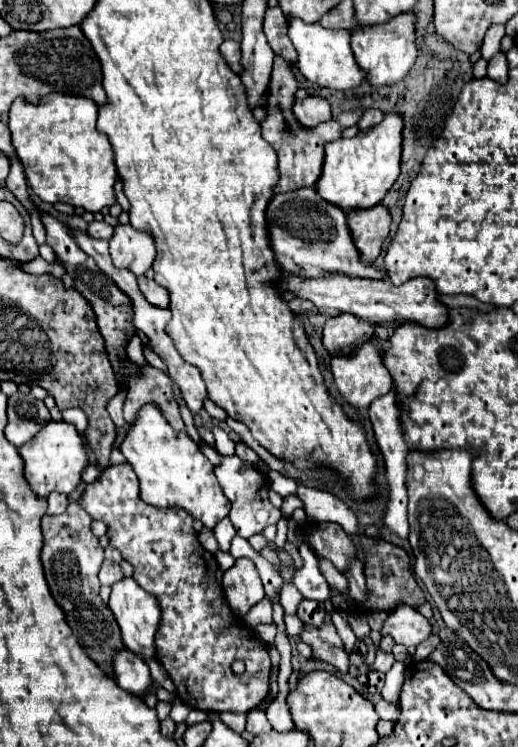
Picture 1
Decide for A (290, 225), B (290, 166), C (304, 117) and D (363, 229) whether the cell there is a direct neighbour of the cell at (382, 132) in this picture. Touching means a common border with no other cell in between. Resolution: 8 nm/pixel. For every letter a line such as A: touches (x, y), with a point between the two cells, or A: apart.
A: touches (328, 201)
B: touches (323, 159)
C: apart
D: touches (364, 208)

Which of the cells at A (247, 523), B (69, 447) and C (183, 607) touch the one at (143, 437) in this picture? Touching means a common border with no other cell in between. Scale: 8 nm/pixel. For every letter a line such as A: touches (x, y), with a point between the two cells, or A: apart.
A: touches (222, 491)
B: apart
C: touches (151, 504)

